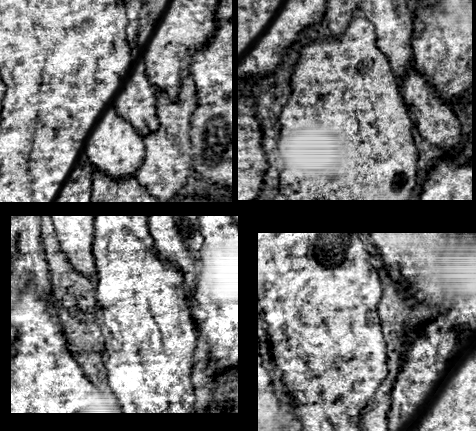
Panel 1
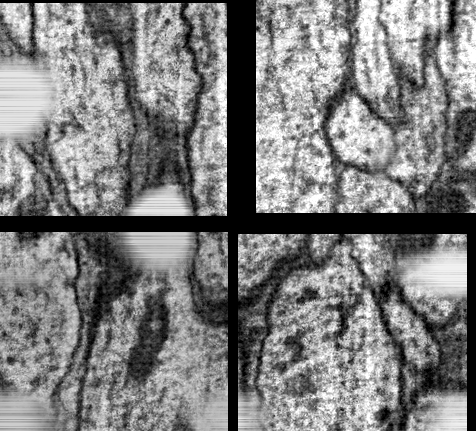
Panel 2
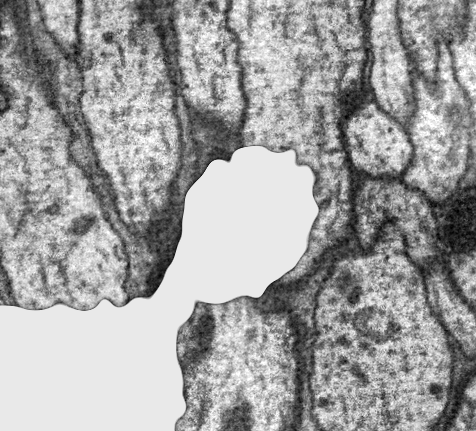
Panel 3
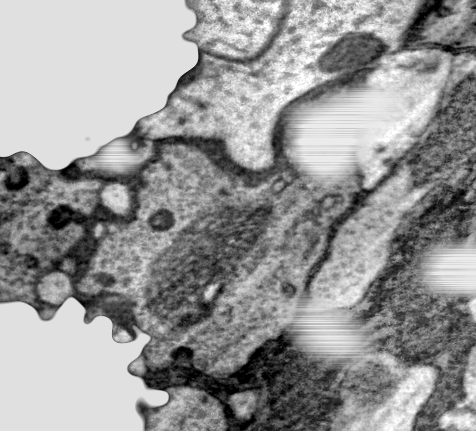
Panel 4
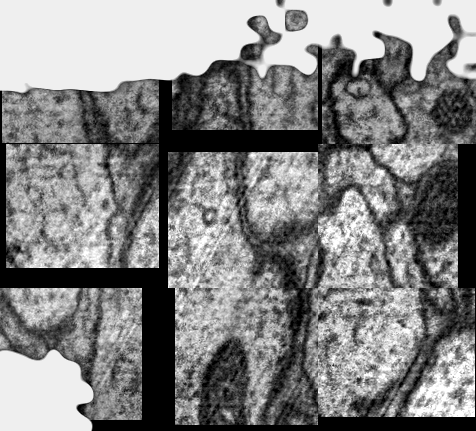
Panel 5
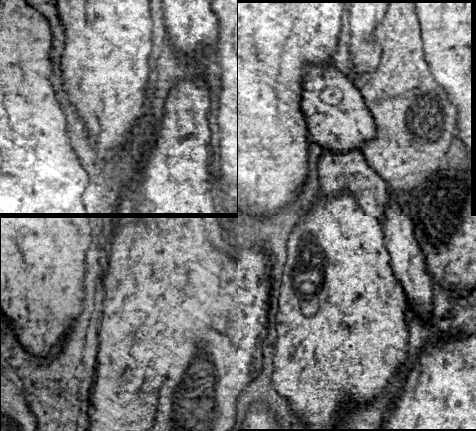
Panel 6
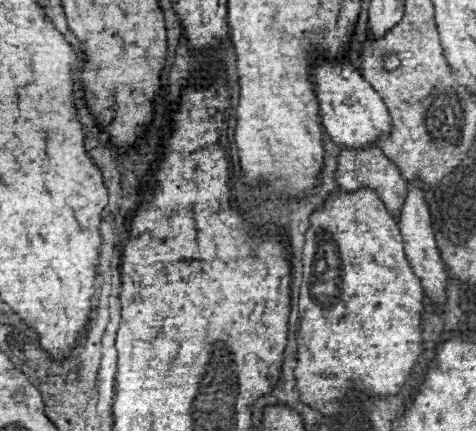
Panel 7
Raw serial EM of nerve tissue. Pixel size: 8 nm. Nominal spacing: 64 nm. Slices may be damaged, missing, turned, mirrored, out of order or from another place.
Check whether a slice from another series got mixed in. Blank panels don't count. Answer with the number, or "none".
4

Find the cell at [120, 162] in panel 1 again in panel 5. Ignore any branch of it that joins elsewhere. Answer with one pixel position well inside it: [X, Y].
[373, 123]

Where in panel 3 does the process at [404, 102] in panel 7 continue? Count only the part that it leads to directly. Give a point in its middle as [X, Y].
[440, 128]

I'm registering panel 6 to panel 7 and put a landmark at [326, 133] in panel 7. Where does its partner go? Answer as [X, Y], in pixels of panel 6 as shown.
[307, 128]

